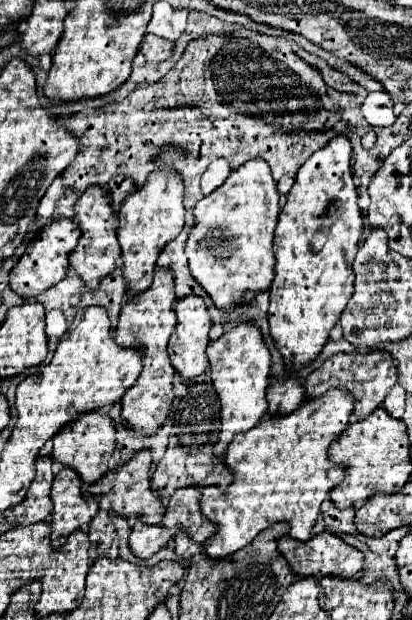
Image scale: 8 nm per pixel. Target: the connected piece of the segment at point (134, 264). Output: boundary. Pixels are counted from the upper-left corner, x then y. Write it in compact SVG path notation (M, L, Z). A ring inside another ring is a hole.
M161 166L153 170L147 182L123 200L119 208L117 236L121 246L121 258L123 258L123 276L127 280L127 288L131 294L139 294L151 286L157 256L161 248L181 232L183 216L185 216L183 180L169 166Z

